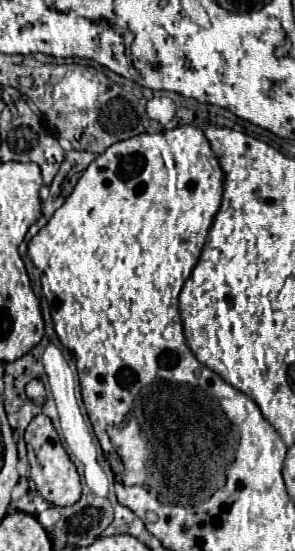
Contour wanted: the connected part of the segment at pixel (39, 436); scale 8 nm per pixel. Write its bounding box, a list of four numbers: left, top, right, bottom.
[25,413,81,507]

